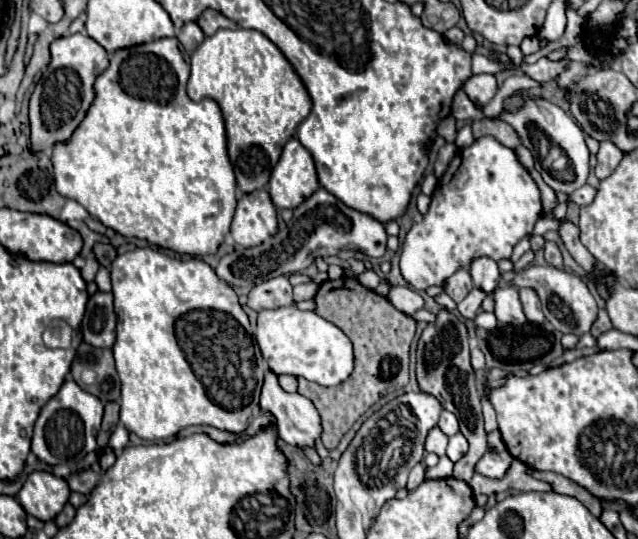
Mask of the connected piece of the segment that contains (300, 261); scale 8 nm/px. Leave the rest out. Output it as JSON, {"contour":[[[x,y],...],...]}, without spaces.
{"contour":[[[319,188],[313,196],[309,196],[301,206],[295,208],[293,218],[287,222],[283,232],[277,232],[269,242],[263,242],[259,246],[239,248],[239,252],[223,256],[215,268],[215,274],[231,286],[255,286],[261,280],[301,272],[309,264],[313,264],[317,256],[333,256],[341,250],[359,250],[365,256],[379,258],[385,254],[385,248],[387,234],[379,220],[345,206],[331,192]]]}

